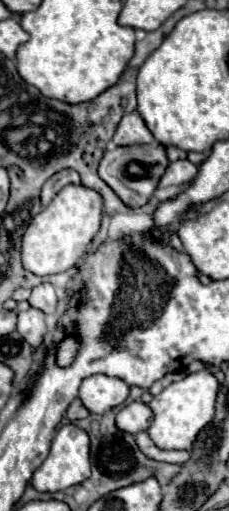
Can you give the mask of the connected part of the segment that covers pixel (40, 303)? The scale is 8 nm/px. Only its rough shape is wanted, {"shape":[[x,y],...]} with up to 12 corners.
{"shape":[[51,283],[31,291],[31,307],[47,315],[57,311],[57,295]]}

